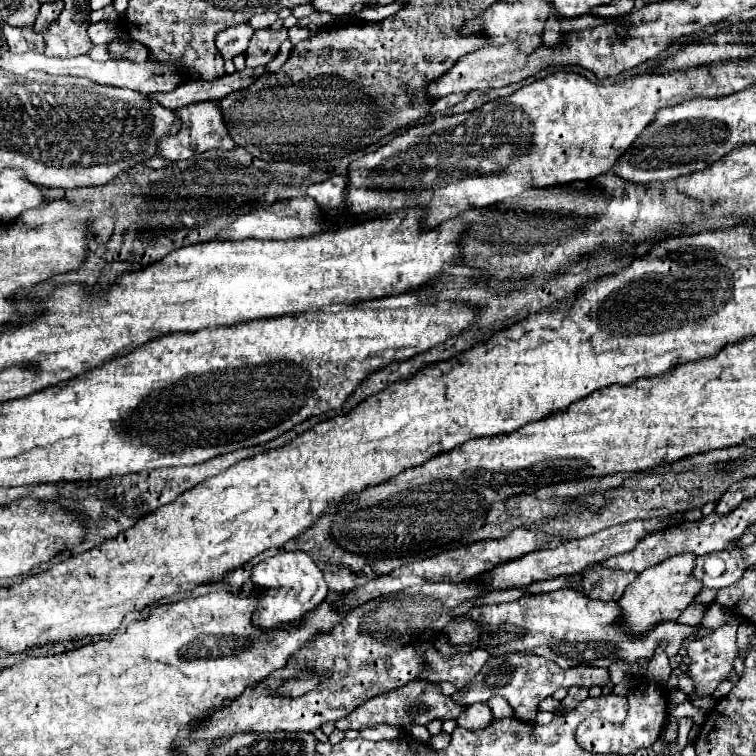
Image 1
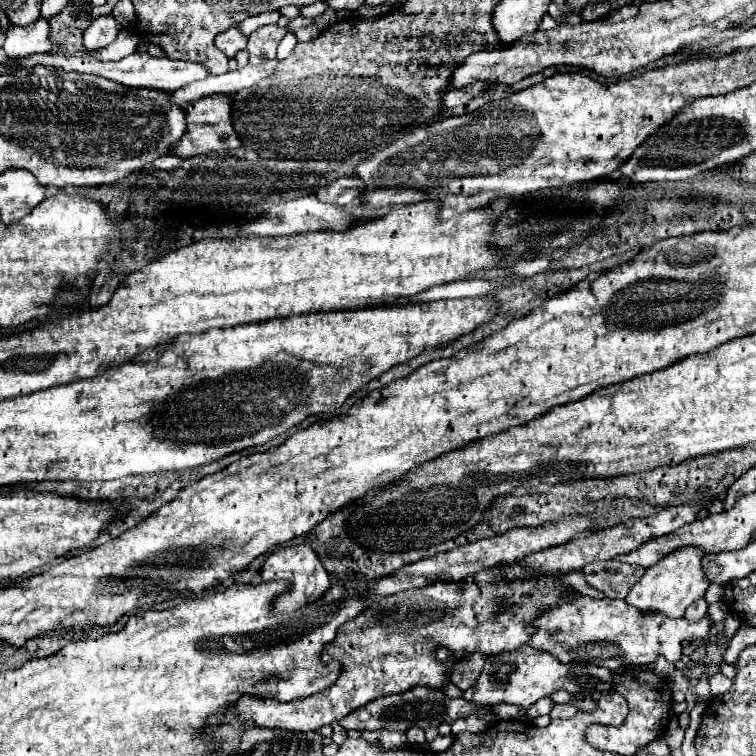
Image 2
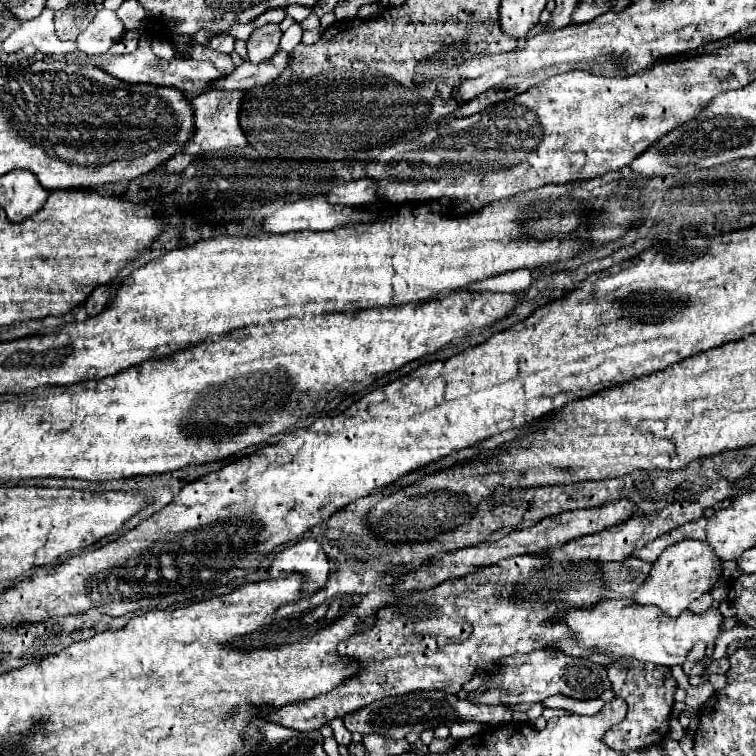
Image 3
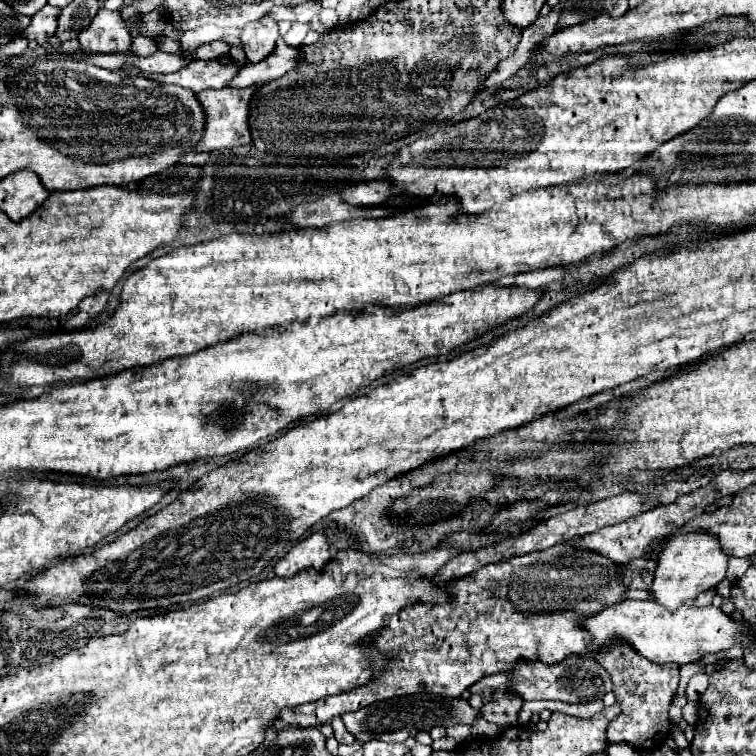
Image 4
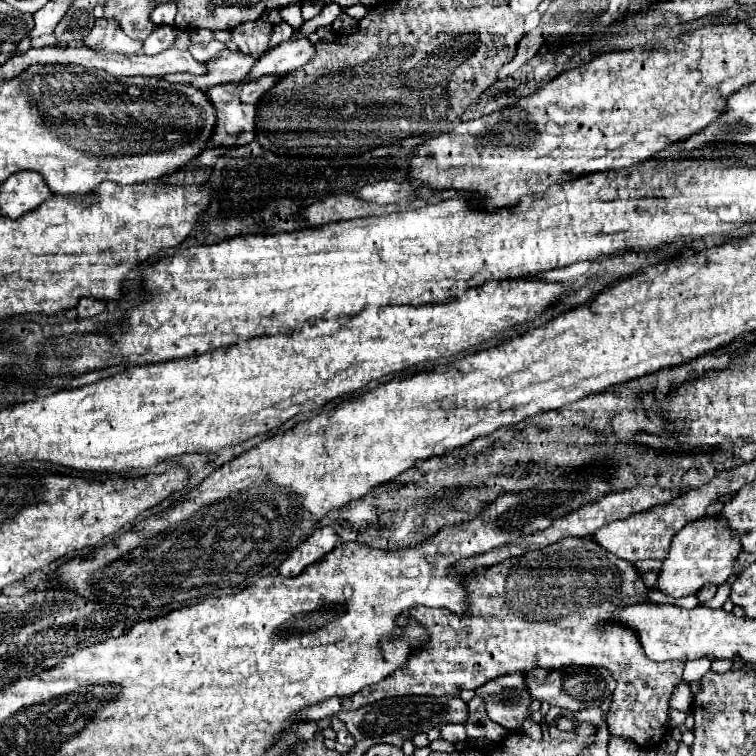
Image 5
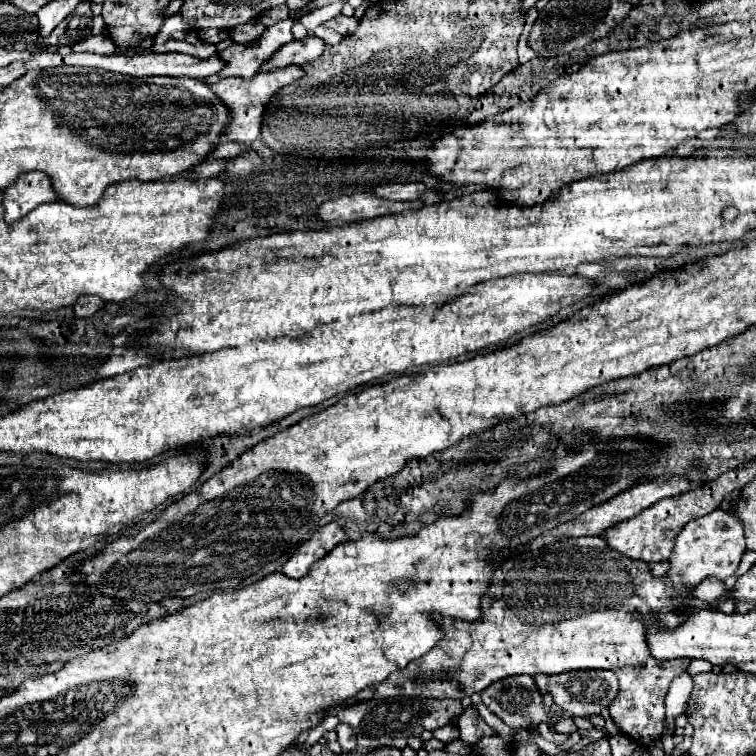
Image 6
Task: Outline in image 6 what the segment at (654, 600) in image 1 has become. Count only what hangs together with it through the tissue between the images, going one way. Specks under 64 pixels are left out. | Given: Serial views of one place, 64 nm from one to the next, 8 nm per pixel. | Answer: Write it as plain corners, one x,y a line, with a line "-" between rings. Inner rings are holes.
714,510
702,518
690,520
690,524
682,528
682,532
676,538
676,546
672,552
674,556
670,558
668,578
674,582
678,590
682,590
682,586
694,588
706,576
716,576
718,580
726,580
738,570
744,552
746,544
744,544
742,522
734,520
734,516
728,510

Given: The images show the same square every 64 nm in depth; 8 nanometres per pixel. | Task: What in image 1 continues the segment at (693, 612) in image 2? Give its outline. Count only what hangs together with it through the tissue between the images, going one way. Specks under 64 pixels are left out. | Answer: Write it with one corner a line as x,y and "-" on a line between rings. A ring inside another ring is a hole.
690,604
690,606
682,612
682,616
680,616
678,622
680,622
680,624
696,626
696,624
700,624
704,612
706,612
706,606
704,606
704,604

